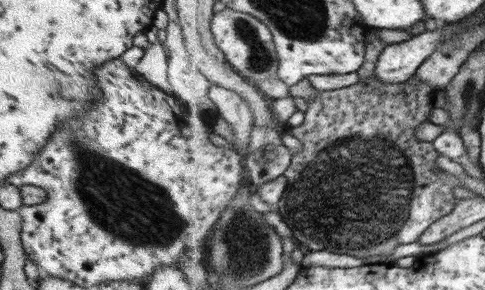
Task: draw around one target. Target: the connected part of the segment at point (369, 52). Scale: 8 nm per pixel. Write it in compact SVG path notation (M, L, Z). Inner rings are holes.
M376 28L369 29L369 31L365 35L366 63L357 71L359 81L351 86L319 92L315 98L306 99L307 110L305 111L304 125L293 127L290 131L290 134L302 143L302 149L293 153L290 164L285 168L288 187L286 187L284 195L282 195L280 201L277 203L276 209L292 230L294 239L305 251L322 251L322 249L328 249L328 251L334 251L334 253L338 254L348 253L348 255L354 255L356 253L358 257L364 258L378 254L389 254L398 246L418 242L434 222L437 222L440 217L452 213L452 210L460 201L456 198L454 189L456 187L463 187L462 181L456 175L452 175L452 173L446 171L439 172L438 165L436 165L436 159L438 159L439 155L438 151L434 149L432 142L420 141L420 138L416 137L416 130L425 121L430 119L430 115L434 111L436 89L429 83L416 78L416 75L408 81L399 84L380 81L376 77L376 74L374 74L374 66L380 60L380 55L384 52L387 43L381 40L381 37L378 37L379 32Z

